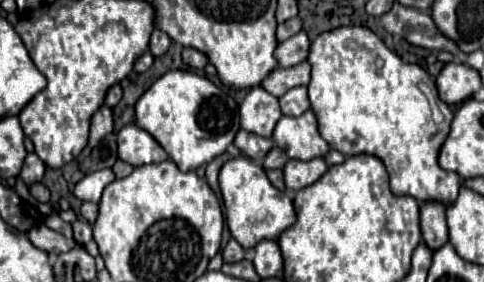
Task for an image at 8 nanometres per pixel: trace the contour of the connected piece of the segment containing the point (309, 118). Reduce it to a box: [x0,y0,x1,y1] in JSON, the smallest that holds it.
[273,109,329,161]

